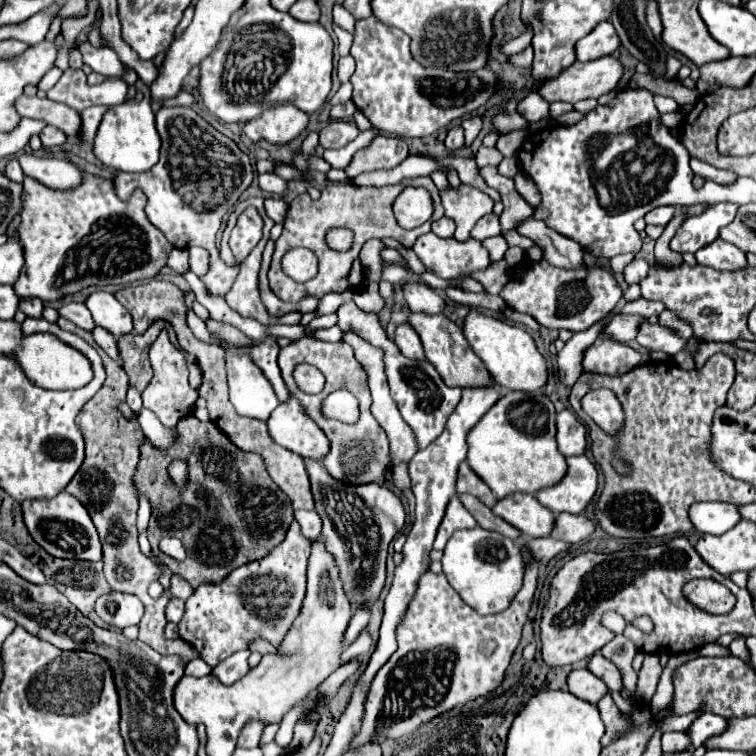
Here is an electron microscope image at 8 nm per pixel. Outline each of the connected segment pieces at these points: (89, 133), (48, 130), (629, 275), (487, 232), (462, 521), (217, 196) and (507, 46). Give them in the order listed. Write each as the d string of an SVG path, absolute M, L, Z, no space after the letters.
M89 106L81 112L81 116L83 116L83 140L81 142L93 142L99 122L107 110L109 110L109 106Z
M52 125L45 126L39 136L41 136L41 142L43 142L45 148L61 146L61 144L67 140L67 136L63 136L63 132Z
M635 258L627 268L625 268L625 282L633 284L633 282L641 282L645 276L649 274L649 262Z
M487 214L487 216L483 216L477 224L475 224L475 228L471 230L471 238L475 238L475 240L485 240L485 238L489 238L489 236L497 236L501 232L501 228L499 228L499 218L495 216L495 214Z
M455 494L449 504L447 504L447 510L445 510L445 516L443 516L443 522L439 526L439 532L437 532L437 540L435 540L435 550L443 550L445 548L445 542L449 540L449 536L455 532L455 530L463 530L463 528L475 528L477 522L475 518L467 512L467 508L459 502L459 496Z
M161 108L157 112L157 132L163 142L159 164L143 174L119 172L115 178L115 192L119 198L127 200L135 188L141 188L147 196L147 218L175 248L201 246L209 250L211 266L201 280L211 294L223 296L231 288L237 268L227 266L221 260L215 234L233 200L237 200L253 182L249 156L243 154L231 138L217 132L191 108Z
M525 24L527 31L520 35L518 38L512 39L506 42L502 46L502 52L505 55L512 55L521 50L524 50L527 46L531 45L531 39L533 37L533 31L529 24Z

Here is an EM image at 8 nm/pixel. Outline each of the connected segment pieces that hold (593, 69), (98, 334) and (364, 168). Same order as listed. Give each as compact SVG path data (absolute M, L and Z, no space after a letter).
M603 56L593 62L575 62L563 70L557 80L547 80L539 94L547 102L579 102L599 98L617 88L623 78L623 66L615 56Z
M95 326L93 330L91 330L91 334L93 334L93 340L113 358L113 360L119 360L119 352L117 352L117 340L115 340L115 336L111 336L111 332L107 332L107 330L103 330L103 328L99 328L99 326Z
M377 136L369 148L353 156L345 172L349 178L355 178L357 174L369 172L369 170L389 170L399 166L407 156L409 152L407 152L405 140L393 138L393 136Z

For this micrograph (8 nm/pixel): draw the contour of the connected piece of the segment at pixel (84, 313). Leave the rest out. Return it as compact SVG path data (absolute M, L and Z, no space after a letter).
M81 302L63 304L57 312L59 312L61 318L71 320L73 324L77 324L77 326L83 328L83 330L91 330L91 326L95 326L93 320L91 320L91 314L89 314L89 310L87 310L87 306L81 304Z

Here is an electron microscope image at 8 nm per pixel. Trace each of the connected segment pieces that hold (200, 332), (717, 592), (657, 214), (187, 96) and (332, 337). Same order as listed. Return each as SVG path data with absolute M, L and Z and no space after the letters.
M187 310L187 324L189 324L191 332L193 332L199 340L203 340L203 342L211 342L211 334L209 334L205 322L203 322L201 318L197 318L195 312L191 312L191 310Z
M695 578L683 586L683 596L703 612L729 614L735 608L735 596L731 590L715 580Z
M667 206L667 208L657 208L657 210L651 210L651 212L645 216L645 222L647 222L647 224L653 224L653 226L667 226L673 216L675 216L675 208L671 208L671 206Z
M181 91L178 93L173 100L165 100L163 106L174 107L174 106L191 106L195 102L195 97L189 92Z
M333 326L333 328L323 328L323 330L317 330L313 334L315 338L323 338L323 340L329 340L329 342L341 342L345 332L339 328L339 326Z

